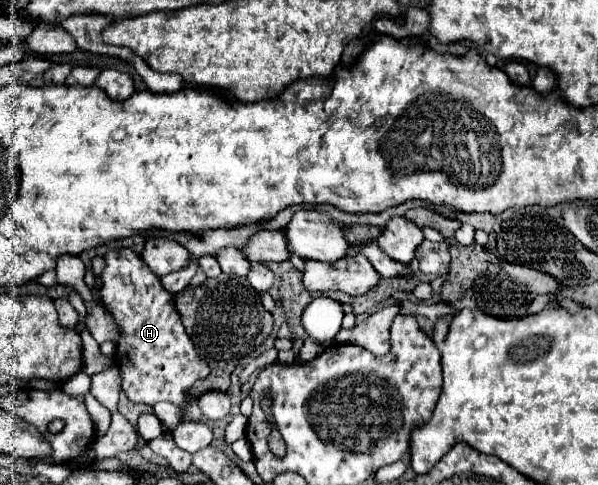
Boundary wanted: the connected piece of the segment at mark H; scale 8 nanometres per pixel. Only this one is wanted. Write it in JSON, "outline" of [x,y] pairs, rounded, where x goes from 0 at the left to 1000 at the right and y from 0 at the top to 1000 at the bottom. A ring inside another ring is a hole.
{"outline":[[[221,513],[181,518],[174,538],[177,551],[164,579],[164,608],[207,691],[204,703],[197,703],[191,740],[204,765],[204,802],[211,819],[224,831],[247,835],[284,827],[304,847],[308,868],[334,868],[334,823],[318,814],[318,798],[341,781],[351,769],[351,757],[331,740],[291,633],[291,608],[271,592],[268,571],[258,567]]]}

